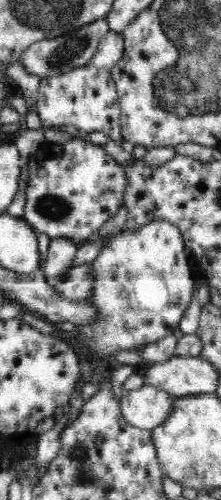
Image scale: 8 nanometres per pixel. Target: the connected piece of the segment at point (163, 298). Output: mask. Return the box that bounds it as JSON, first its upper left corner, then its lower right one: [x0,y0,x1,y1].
[77,219,197,358]

